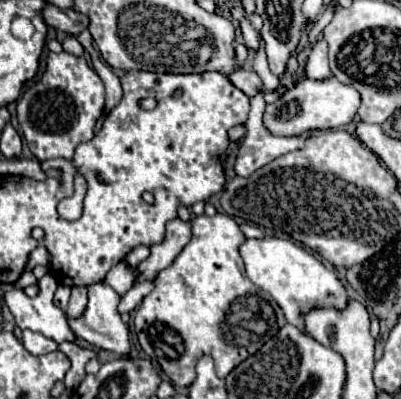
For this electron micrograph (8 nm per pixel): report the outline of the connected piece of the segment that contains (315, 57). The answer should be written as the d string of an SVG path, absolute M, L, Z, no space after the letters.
M323 41L323 45L313 45L307 67L305 67L305 77L307 79L317 79L317 81L325 81L331 79L331 69L327 63L327 45Z

